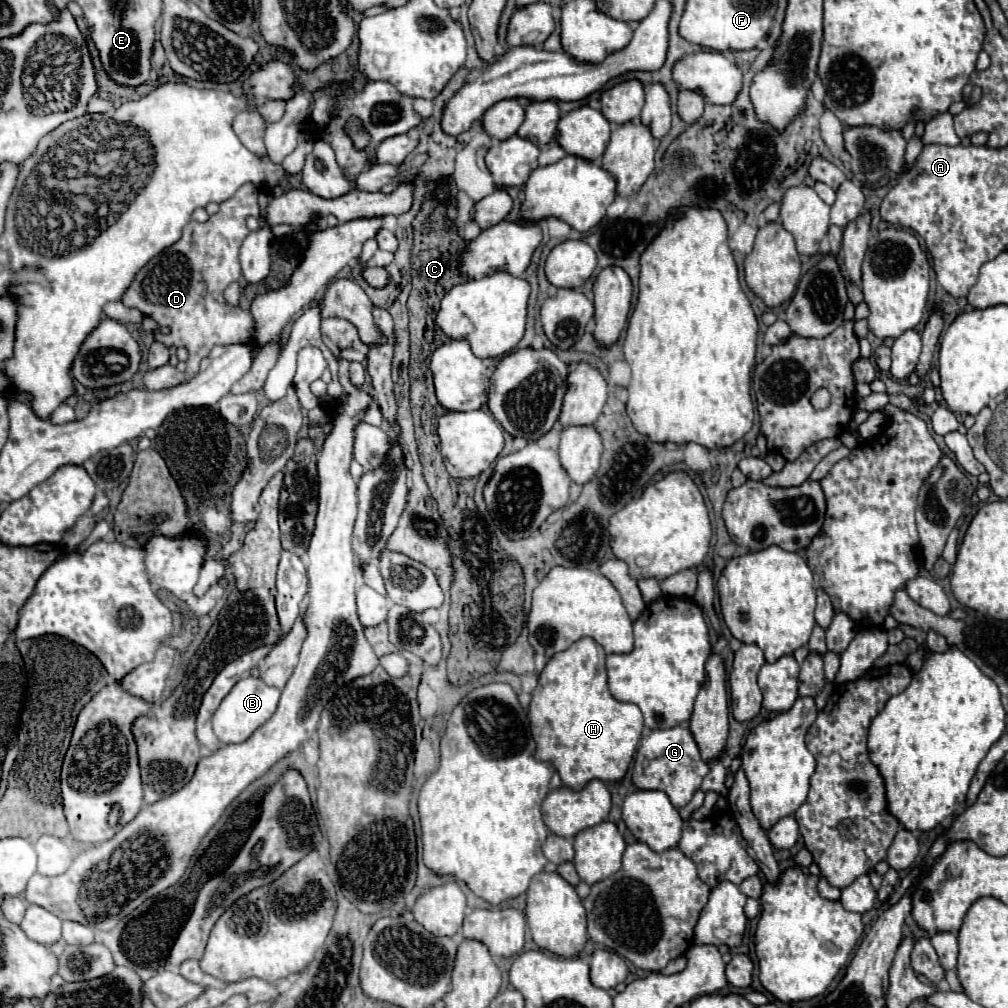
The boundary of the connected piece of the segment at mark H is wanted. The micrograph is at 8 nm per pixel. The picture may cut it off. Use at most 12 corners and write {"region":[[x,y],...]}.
{"region":[[593,638],[553,654],[529,704],[563,784],[621,780],[641,710]]}

